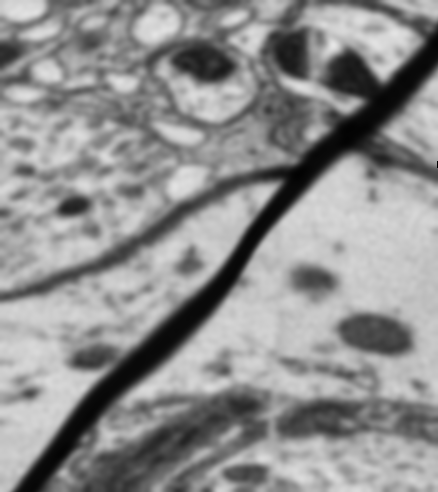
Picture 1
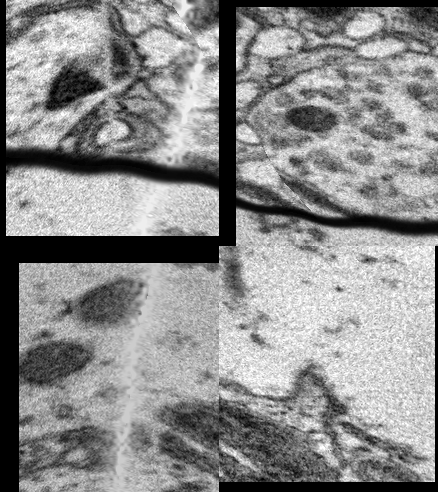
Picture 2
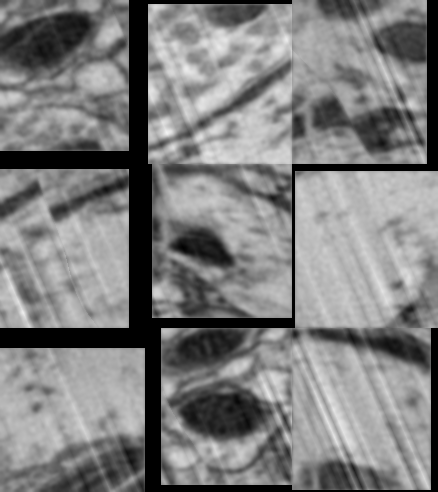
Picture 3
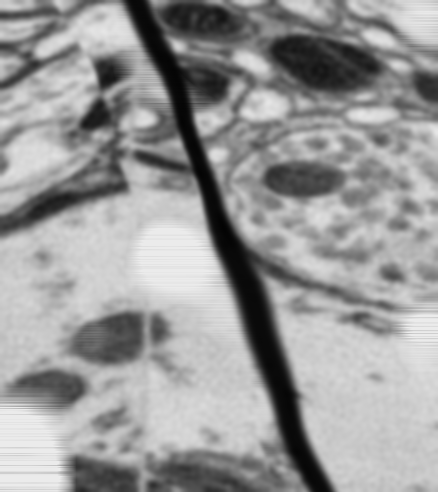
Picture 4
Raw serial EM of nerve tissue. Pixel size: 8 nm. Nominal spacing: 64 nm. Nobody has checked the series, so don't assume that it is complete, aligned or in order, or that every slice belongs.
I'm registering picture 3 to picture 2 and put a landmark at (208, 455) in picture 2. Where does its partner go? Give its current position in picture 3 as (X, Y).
(123, 490)

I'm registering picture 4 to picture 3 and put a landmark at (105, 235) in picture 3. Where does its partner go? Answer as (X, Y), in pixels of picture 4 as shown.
(177, 210)

